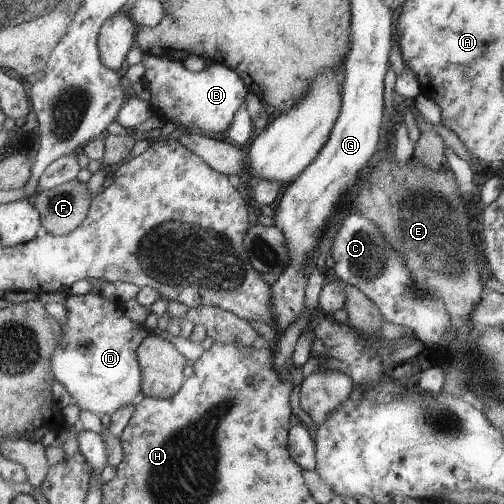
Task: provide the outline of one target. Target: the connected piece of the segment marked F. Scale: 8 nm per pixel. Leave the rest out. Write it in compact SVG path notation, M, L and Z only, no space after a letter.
M75 179L39 191L32 201L41 213L42 226L46 232L63 236L71 234L84 223L93 199L89 186Z

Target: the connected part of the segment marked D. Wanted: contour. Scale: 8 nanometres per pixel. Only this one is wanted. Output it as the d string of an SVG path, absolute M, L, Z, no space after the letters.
M95 281L93 288L84 295L68 293L64 300L66 321L52 367L56 380L67 388L80 410L110 415L141 398L143 374L136 354L149 332L141 324L129 320L125 306L102 296L100 287L101 283Z

